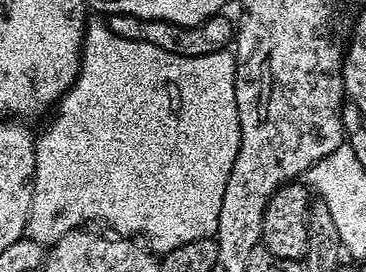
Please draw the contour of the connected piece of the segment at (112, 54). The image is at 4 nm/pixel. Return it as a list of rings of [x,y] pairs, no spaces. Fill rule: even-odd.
[[[91,19],[87,23],[82,33],[82,66],[78,69],[78,76],[74,80],[74,85],[63,94],[62,99],[58,101],[53,109],[52,115],[49,117],[50,128],[46,128],[42,133],[37,133],[34,142],[34,157],[36,158],[36,166],[34,167],[34,185],[32,186],[32,206],[28,210],[28,222],[24,233],[25,239],[31,240],[43,246],[54,245],[57,240],[74,229],[81,229],[83,226],[90,226],[93,220],[103,220],[119,237],[122,238],[138,238],[143,236],[145,247],[154,254],[165,254],[176,250],[176,246],[184,246],[188,242],[196,242],[197,240],[211,239],[218,231],[218,223],[220,222],[220,202],[224,202],[224,186],[228,186],[228,174],[232,174],[232,166],[236,162],[236,154],[240,150],[240,142],[242,135],[240,134],[240,118],[238,117],[238,107],[236,106],[236,62],[234,61],[234,53],[230,50],[221,52],[213,52],[212,54],[200,54],[199,56],[181,56],[180,54],[172,54],[168,50],[160,50],[160,46],[152,46],[148,42],[136,42],[132,38],[120,38],[120,34],[112,34],[109,23]]]

